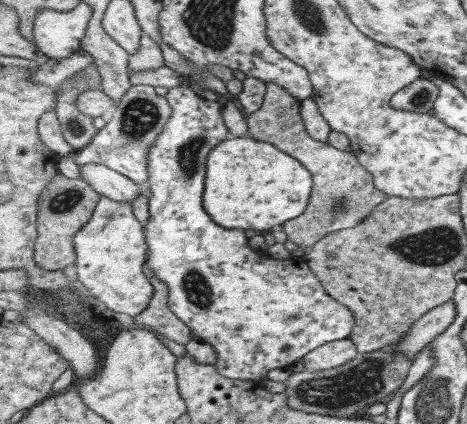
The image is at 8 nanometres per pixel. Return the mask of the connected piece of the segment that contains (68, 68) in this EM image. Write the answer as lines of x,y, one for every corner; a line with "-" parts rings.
80,48
67,58
50,59
40,65
33,75
32,81
59,89
71,75
93,63
96,63
95,57
91,53
87,53
85,49

